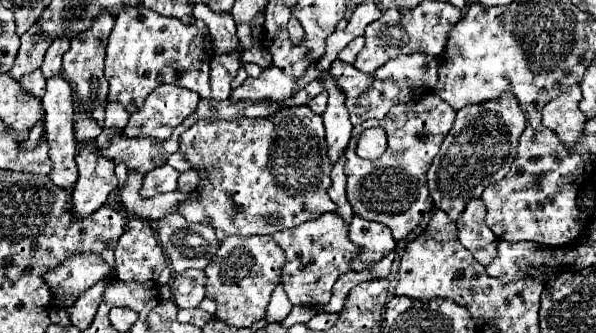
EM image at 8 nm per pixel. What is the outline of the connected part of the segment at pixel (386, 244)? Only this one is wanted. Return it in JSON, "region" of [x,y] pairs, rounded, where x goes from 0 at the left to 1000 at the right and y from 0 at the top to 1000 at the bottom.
{"region":[[[594,646],[587,670],[587,724],[604,742],[604,772],[597,778],[597,796],[591,808],[607,808],[628,784],[638,784],[654,754],[664,748],[664,724],[658,718],[658,700],[648,676],[631,664],[614,664],[601,646]]]}

